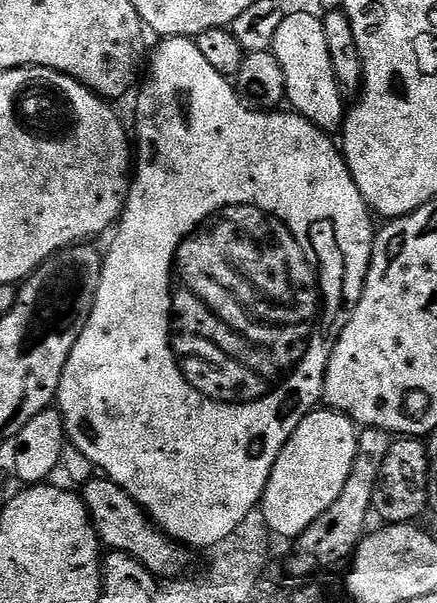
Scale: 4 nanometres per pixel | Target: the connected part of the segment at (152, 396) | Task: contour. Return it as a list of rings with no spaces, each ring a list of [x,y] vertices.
[[[171,37],[162,38],[157,48],[152,48],[147,59],[147,78],[140,84],[137,95],[137,131],[135,127],[135,178],[131,183],[131,190],[125,197],[125,210],[122,211],[119,222],[112,232],[113,244],[109,247],[109,255],[104,256],[101,265],[101,280],[99,281],[99,293],[95,297],[95,305],[67,357],[67,365],[61,374],[61,384],[57,390],[56,406],[61,412],[61,419],[65,422],[65,434],[68,442],[77,447],[86,455],[94,468],[101,467],[106,476],[114,479],[122,489],[140,505],[145,514],[178,544],[186,543],[189,547],[204,549],[213,539],[221,539],[229,527],[240,523],[248,513],[258,509],[267,485],[267,477],[271,475],[271,469],[283,449],[283,445],[295,433],[295,429],[301,424],[304,415],[309,414],[322,402],[325,394],[325,374],[329,364],[329,354],[333,351],[332,342],[327,338],[310,338],[305,353],[297,363],[297,375],[277,391],[277,395],[269,395],[269,399],[257,398],[253,407],[217,407],[217,399],[207,397],[199,389],[195,389],[183,377],[178,356],[173,354],[171,342],[171,330],[169,331],[169,319],[173,315],[174,289],[171,285],[171,269],[173,258],[181,248],[182,243],[190,238],[207,219],[212,219],[217,212],[225,207],[260,207],[266,216],[283,221],[289,219],[289,227],[305,239],[305,243],[313,243],[312,255],[321,255],[321,275],[325,275],[325,295],[329,295],[329,311],[325,311],[325,320],[320,326],[325,329],[336,328],[352,312],[353,307],[359,301],[359,297],[365,288],[365,278],[369,272],[369,262],[373,256],[373,240],[375,238],[375,226],[369,220],[371,208],[366,203],[355,181],[351,177],[349,167],[345,164],[345,156],[339,150],[338,144],[333,143],[326,132],[321,131],[311,121],[307,121],[302,115],[289,109],[276,111],[252,111],[247,109],[239,101],[237,88],[226,76],[221,75],[199,53],[196,42],[192,38]]]

